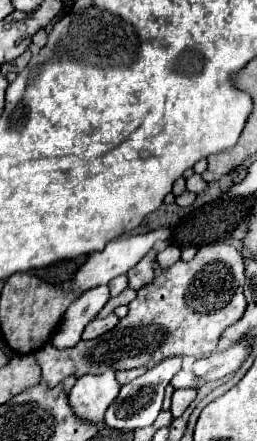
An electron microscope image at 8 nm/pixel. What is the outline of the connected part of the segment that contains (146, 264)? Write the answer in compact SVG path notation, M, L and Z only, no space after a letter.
M155 250L149 252L135 268L131 268L131 270L127 272L127 276L129 276L129 288L139 290L141 286L145 286L145 284L153 278L153 268L151 268L151 264L153 264L155 256L157 256Z

